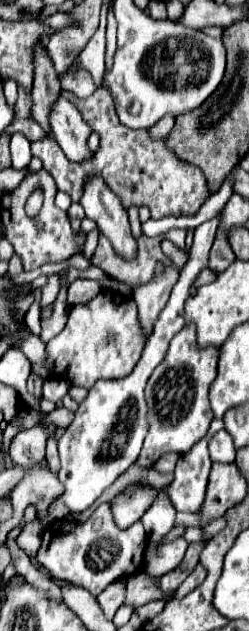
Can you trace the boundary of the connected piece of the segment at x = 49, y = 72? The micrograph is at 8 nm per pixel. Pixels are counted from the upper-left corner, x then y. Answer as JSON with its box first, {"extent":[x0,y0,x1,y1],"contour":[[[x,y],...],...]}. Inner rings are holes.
{"extent":[31,42,59,134],"contour":[[[37,42],[35,50],[33,50],[33,108],[31,108],[31,116],[47,130],[49,134],[49,106],[51,102],[55,102],[55,98],[59,96],[59,76],[55,74],[55,64],[51,62],[51,56],[47,54],[47,48]]]}

